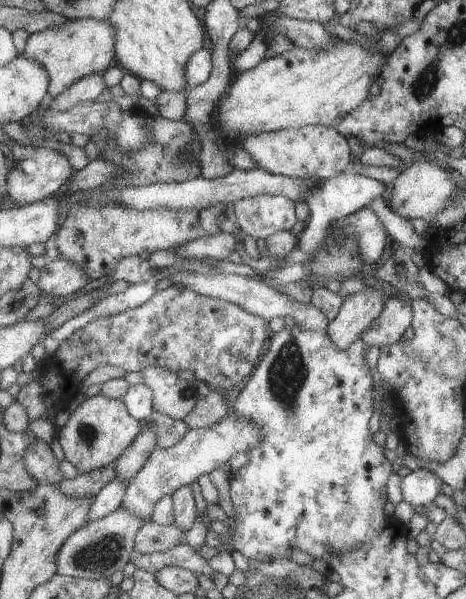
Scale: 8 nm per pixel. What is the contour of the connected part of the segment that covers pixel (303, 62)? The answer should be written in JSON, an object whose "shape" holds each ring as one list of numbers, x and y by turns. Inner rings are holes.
{"shape":[[378,37,373,38,375,46,363,47,351,40,335,40,324,50,303,49,297,46,281,52,269,59,261,60,255,67,237,73,235,81,230,83,228,91,216,111,215,123,218,130,227,131,229,137,243,137,245,134,274,132,285,128,297,129,306,125,321,124,335,128,344,115,359,107,365,98,371,83,380,78,384,70,386,57,378,46]]}

